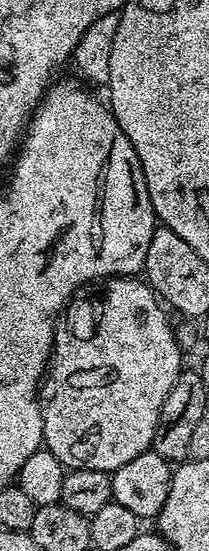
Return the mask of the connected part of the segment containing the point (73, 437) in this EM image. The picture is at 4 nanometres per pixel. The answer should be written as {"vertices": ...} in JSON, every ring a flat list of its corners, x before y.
{"vertices":[[139,276,110,277,85,287,72,298,64,307,62,316,56,323,56,334,52,344,52,356,50,358,50,377,52,373,52,390,48,393,48,401,43,402,44,410,44,445,57,457,68,469,97,469,106,474,111,474,118,467,130,463,130,459,138,459,138,455,149,452,154,439,154,427,158,427,158,415,162,411,162,403,166,403,166,395,170,395,170,387,178,379,182,371,180,365,180,345,176,342,176,333,168,322,169,314,156,290,148,284,147,280]]}

